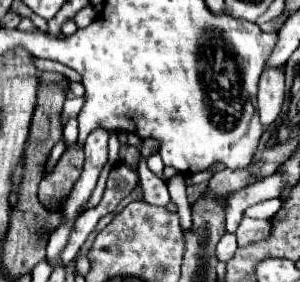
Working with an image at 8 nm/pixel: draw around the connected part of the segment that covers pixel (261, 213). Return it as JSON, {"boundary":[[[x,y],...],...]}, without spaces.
{"boundary":[[[268,199],[264,203],[260,203],[258,207],[248,207],[246,209],[246,217],[252,217],[252,219],[270,219],[274,217],[274,213],[280,209],[280,199]]]}

